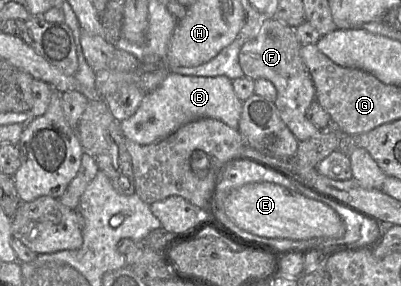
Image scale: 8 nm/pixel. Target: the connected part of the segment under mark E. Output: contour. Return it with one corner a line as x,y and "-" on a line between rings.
268,182
250,183
233,190
223,201
223,212
237,227
265,238
339,238
345,232
339,214
327,203

